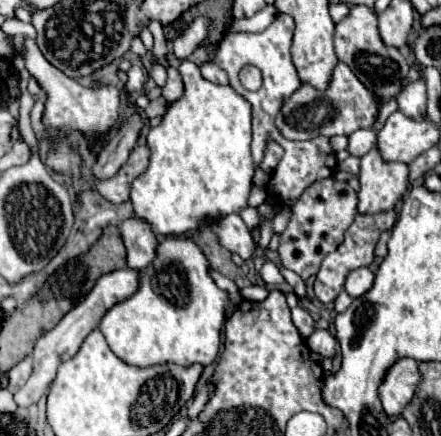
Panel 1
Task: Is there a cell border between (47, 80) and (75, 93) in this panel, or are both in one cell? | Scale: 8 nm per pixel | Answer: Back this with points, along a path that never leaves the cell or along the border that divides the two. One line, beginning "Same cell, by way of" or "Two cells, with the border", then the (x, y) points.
Same cell, by way of (62, 79)

